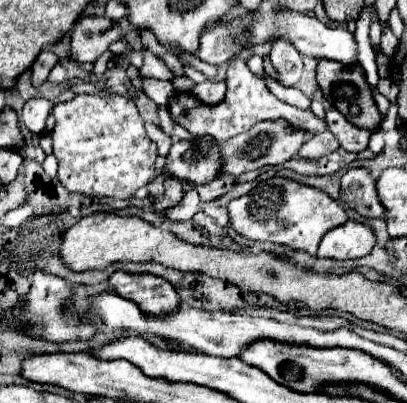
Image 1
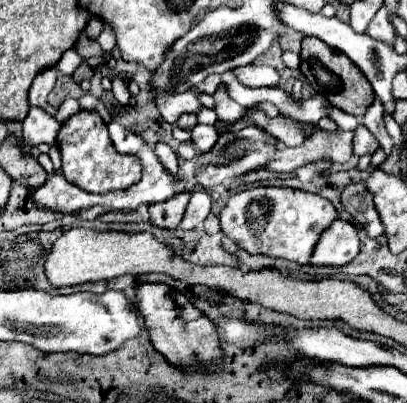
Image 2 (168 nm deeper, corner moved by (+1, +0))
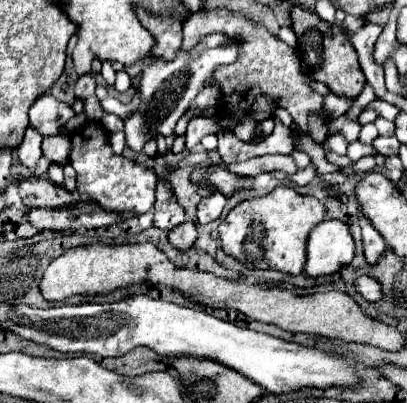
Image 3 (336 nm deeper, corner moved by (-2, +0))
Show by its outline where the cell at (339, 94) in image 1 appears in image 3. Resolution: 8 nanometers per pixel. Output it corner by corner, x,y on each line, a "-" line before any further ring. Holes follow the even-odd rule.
294,7
290,11
290,19
292,19
292,29
296,33
296,39
298,39
296,51
300,55
304,71
308,71
308,75
314,81
326,83
336,95
358,97
360,91
364,89
366,77
360,69
358,53
356,53
354,45
350,43
348,35
340,27
336,27
336,25
332,27
330,23
320,19
314,11
306,11
302,7

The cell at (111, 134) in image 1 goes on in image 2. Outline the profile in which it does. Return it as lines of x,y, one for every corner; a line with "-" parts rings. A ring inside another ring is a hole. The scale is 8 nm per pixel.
81,109
79,113
71,115
59,135
57,135
57,145
63,157
63,177
81,187
83,191
89,193
109,193
109,191
117,191
117,189
129,189
131,185
135,185
141,179
141,161
137,155
121,155
119,151
115,151
111,139
109,139
109,131
107,131
107,123
101,119
101,115
97,111
85,111

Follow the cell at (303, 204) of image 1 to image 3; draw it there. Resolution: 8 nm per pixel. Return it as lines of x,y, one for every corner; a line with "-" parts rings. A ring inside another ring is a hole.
276,187
270,195
236,205
218,225
220,247
248,269
274,269
300,275
306,263
308,233
324,221
326,209
312,197
298,195
290,187

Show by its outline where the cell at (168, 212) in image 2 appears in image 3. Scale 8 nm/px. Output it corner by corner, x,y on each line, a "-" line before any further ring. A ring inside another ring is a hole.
182,223
180,227
176,227
176,231
170,231
168,233
168,239
170,243
180,249
180,251
190,251
194,249
194,241
198,237
198,231
196,231
196,225
194,223

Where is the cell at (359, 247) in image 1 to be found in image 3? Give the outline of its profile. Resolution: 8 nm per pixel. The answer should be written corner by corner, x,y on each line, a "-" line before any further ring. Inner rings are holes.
322,221
308,235
306,265
308,277
332,275
346,267
354,257
354,241
348,227
340,221

